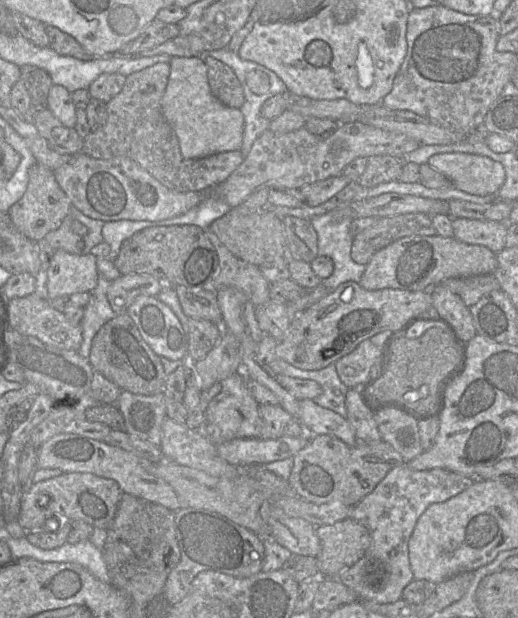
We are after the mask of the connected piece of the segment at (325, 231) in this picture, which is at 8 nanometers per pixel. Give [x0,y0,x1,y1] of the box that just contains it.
[310,206,366,291]

